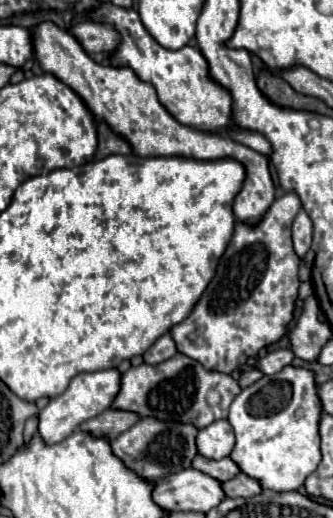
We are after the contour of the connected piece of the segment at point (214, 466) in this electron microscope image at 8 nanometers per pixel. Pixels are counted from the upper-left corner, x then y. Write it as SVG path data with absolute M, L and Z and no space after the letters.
M197 455L193 459L193 469L217 479L217 481L227 481L231 477L235 477L239 473L239 467L233 463L231 457L223 457L221 461L211 461L211 459L205 459L201 455Z

